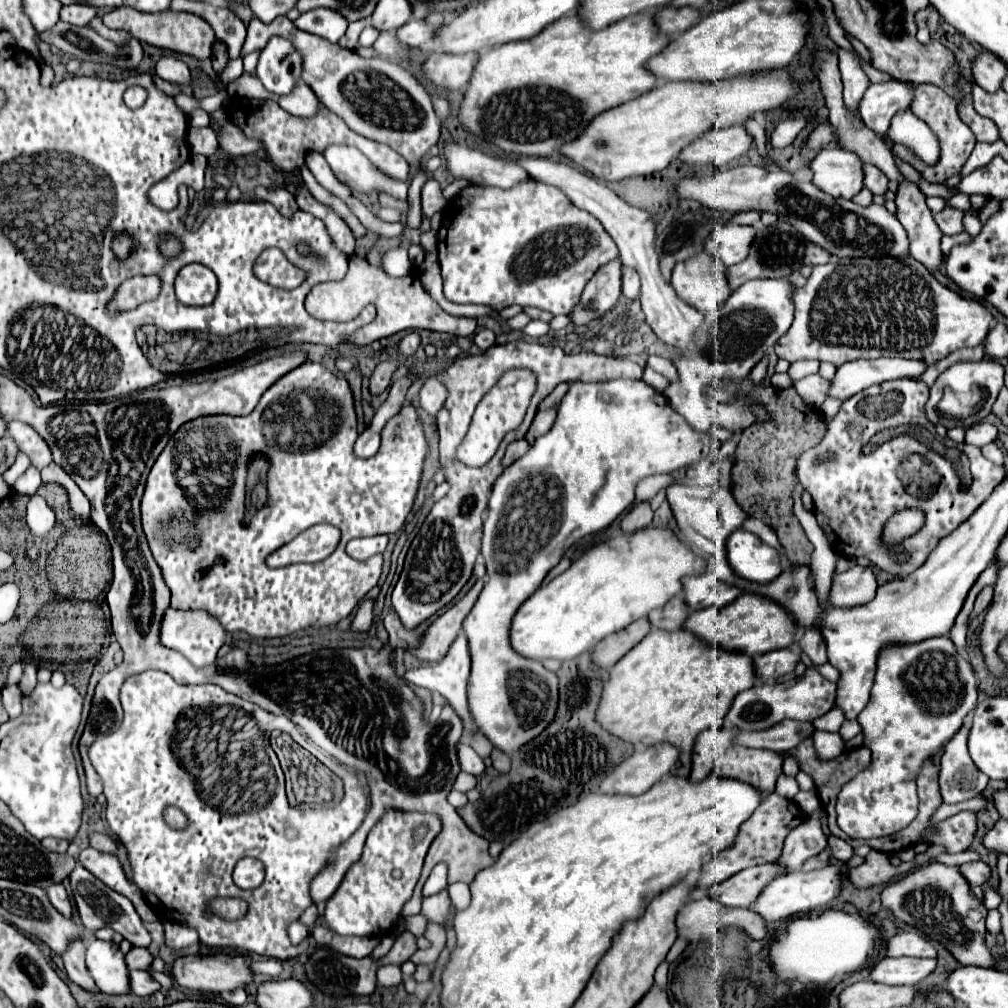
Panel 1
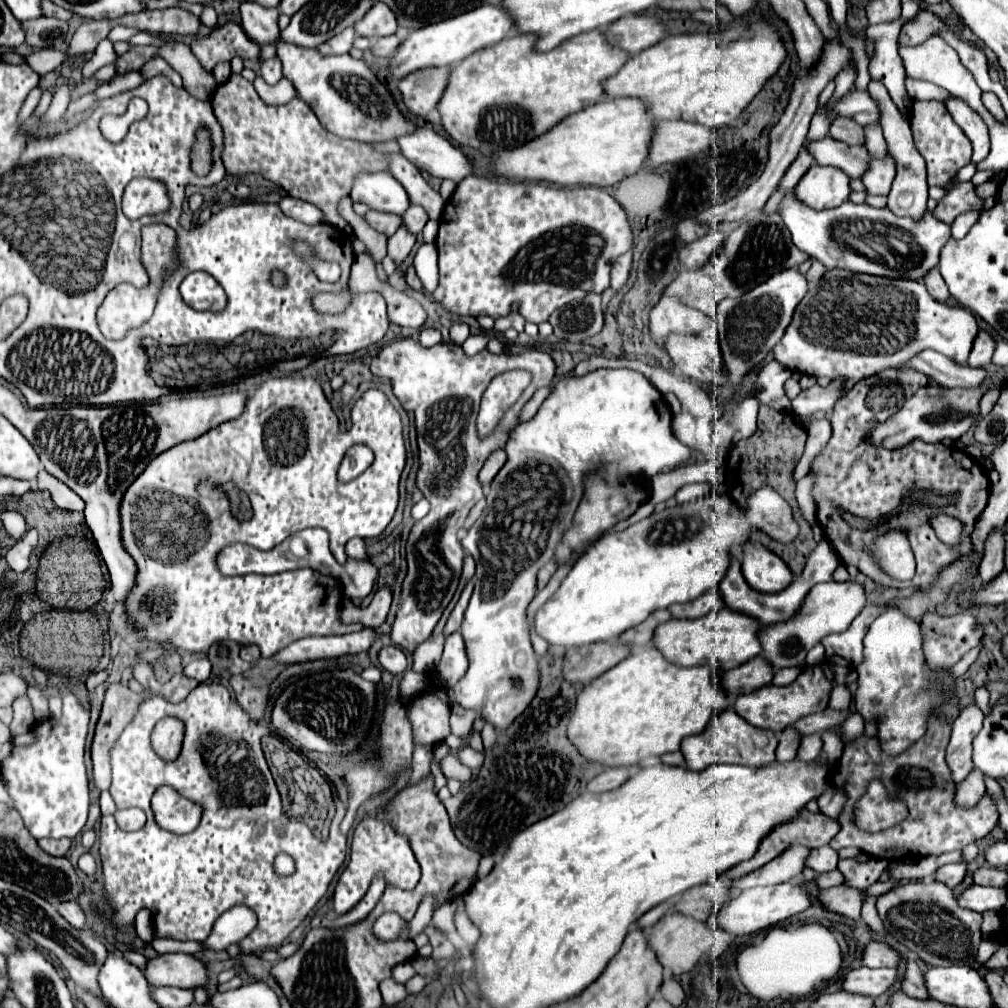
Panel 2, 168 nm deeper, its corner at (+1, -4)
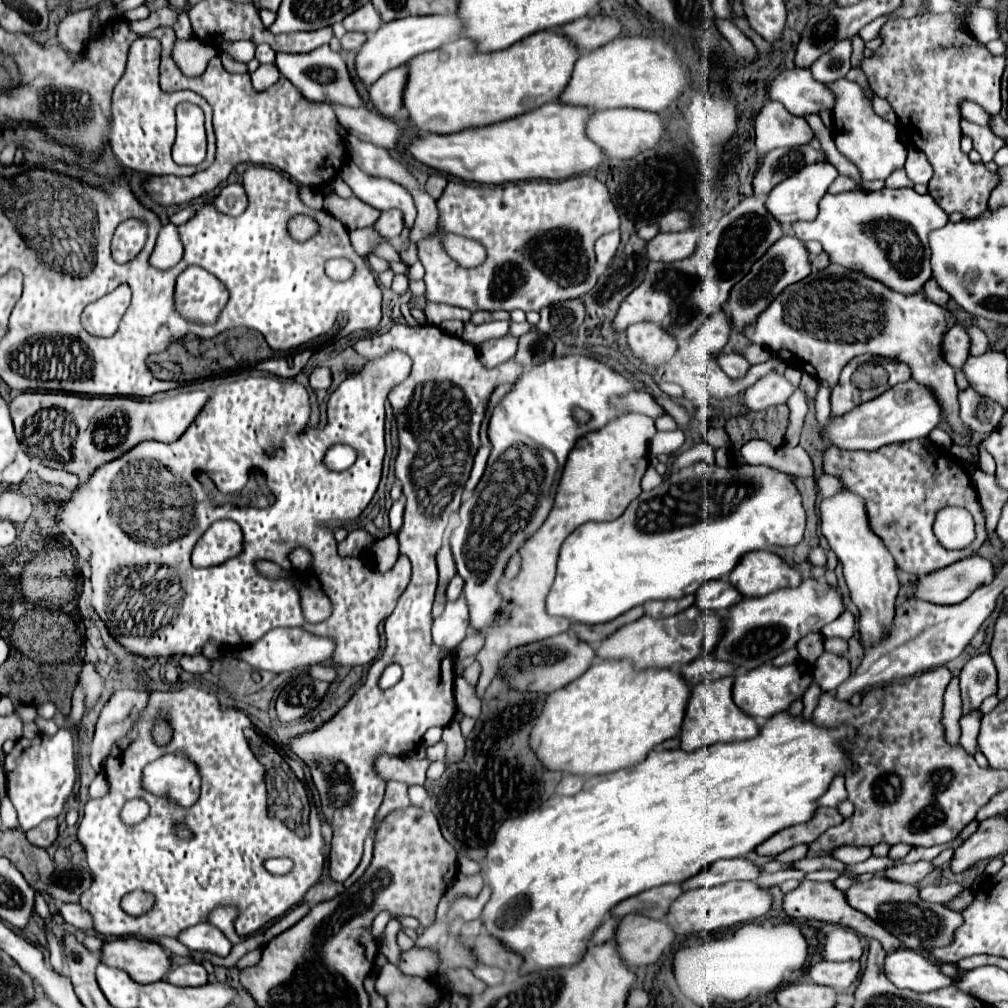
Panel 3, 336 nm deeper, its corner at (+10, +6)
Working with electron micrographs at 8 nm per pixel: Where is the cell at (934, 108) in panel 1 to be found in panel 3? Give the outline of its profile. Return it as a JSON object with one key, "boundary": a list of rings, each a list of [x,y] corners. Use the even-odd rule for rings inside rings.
{"boundary":[[[928,14],[928,16],[910,18],[910,20],[890,20],[890,22],[880,30],[880,36],[882,36],[884,44],[876,50],[878,56],[874,56],[874,60],[864,60],[864,62],[862,62],[862,70],[864,70],[864,74],[866,74],[866,78],[868,78],[868,84],[870,84],[872,92],[874,92],[876,96],[888,100],[888,104],[890,104],[892,110],[896,112],[898,122],[902,124],[902,128],[904,128],[908,134],[912,132],[912,144],[914,144],[920,152],[924,152],[926,158],[928,158],[928,162],[932,164],[934,176],[932,176],[932,180],[928,182],[930,196],[932,196],[932,198],[938,202],[938,206],[942,206],[948,214],[952,214],[952,212],[962,212],[966,218],[974,218],[974,216],[978,216],[980,212],[984,212],[984,210],[988,208],[988,198],[990,198],[990,192],[992,192],[994,184],[998,182],[998,176],[992,174],[992,172],[988,172],[982,162],[980,162],[980,164],[972,164],[972,162],[968,160],[968,156],[960,152],[960,138],[962,138],[962,134],[960,134],[960,108],[958,108],[958,104],[960,104],[962,100],[972,100],[972,102],[980,104],[986,112],[992,112],[992,114],[998,114],[998,112],[1000,112],[1000,106],[1002,106],[1002,102],[1000,102],[1000,78],[1002,78],[1002,72],[1004,72],[1004,56],[992,56],[992,54],[986,50],[984,44],[978,44],[978,42],[966,32],[966,26],[964,26],[962,16],[964,16],[964,14],[958,14],[958,16],[956,16],[956,14]]]}

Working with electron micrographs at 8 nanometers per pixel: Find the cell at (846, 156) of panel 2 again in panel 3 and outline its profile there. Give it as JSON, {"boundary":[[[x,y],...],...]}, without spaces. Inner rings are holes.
{"boundary":[[[766,102],[766,106],[756,116],[756,148],[768,154],[774,148],[794,148],[810,144],[814,130],[806,118],[786,112],[778,102]]]}

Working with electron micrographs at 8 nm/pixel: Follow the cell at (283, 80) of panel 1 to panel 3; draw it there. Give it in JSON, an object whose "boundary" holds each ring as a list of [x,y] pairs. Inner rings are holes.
{"boundary":[[[260,44],[256,48],[256,60],[260,64],[272,64],[274,62],[274,50],[268,44]]]}

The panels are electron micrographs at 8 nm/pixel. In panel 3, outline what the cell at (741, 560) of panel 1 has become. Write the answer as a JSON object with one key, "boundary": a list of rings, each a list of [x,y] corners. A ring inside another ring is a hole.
{"boundary":[[[754,550],[742,556],[728,580],[742,596],[752,598],[766,596],[768,592],[788,586],[794,588],[800,584],[802,576],[774,552]]]}

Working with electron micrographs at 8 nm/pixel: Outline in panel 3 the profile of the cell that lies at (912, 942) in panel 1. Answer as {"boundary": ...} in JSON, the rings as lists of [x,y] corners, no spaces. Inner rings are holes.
{"boundary":[[[836,928],[826,936],[822,956],[826,960],[860,960],[864,946],[850,928]]]}

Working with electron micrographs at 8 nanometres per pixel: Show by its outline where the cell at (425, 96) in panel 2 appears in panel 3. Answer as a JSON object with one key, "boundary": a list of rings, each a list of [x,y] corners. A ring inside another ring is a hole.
{"boundary":[[[400,66],[386,72],[370,86],[370,98],[378,112],[392,118],[404,108],[404,90],[408,82],[408,68]]]}

